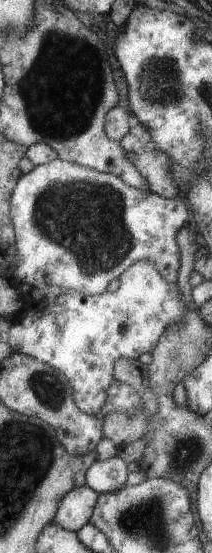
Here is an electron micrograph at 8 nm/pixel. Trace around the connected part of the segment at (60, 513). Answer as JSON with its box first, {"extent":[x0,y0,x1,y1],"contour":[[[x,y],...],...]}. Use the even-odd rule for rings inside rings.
{"extent":[51,484,98,532],"contour":[[[85,484],[72,488],[60,500],[55,518],[51,522],[70,532],[79,531],[90,522],[98,498],[98,493]]]}

